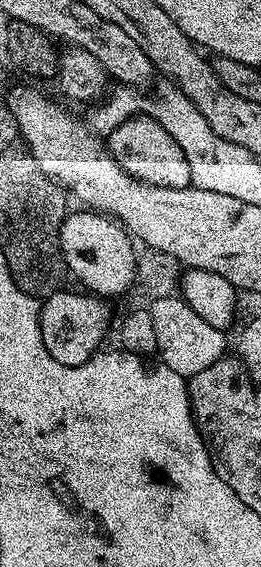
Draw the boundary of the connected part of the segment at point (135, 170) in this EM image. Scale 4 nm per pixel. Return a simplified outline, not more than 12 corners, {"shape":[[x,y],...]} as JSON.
{"shape":[[147,114],[106,137],[123,172],[144,184],[187,188],[182,146]]}

